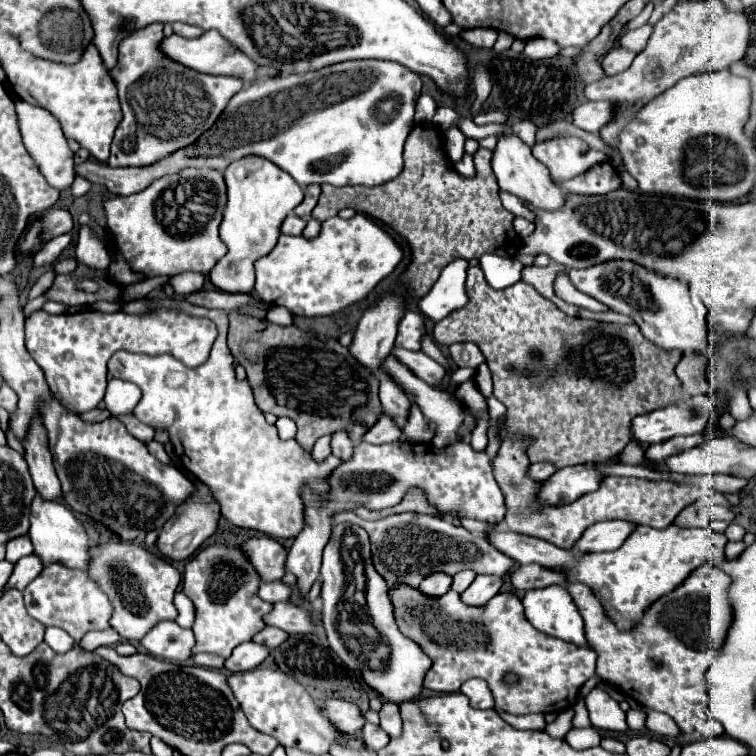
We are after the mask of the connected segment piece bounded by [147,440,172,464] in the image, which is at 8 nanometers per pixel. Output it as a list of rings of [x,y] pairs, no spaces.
[[[152,440],[147,444],[149,452],[163,464],[172,464],[170,456],[164,449],[164,445]]]

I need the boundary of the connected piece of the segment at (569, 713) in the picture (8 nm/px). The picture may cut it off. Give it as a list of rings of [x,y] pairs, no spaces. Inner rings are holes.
[[[570,709],[558,715],[555,721],[548,723],[545,731],[553,738],[563,739],[572,728],[574,710]]]

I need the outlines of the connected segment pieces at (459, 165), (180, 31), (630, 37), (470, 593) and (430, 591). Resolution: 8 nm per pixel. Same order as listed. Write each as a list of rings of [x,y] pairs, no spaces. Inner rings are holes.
[[[464,154],[462,160],[458,160],[458,162],[454,164],[454,168],[458,170],[458,174],[462,174],[462,176],[466,176],[466,178],[474,176],[474,162],[472,162],[472,156],[470,156],[470,154]]]
[[[178,22],[172,28],[174,28],[174,34],[184,36],[184,38],[198,38],[198,36],[204,34],[202,28],[194,28],[194,26],[188,26],[188,24],[178,24]]]
[[[644,24],[644,26],[636,28],[636,30],[628,30],[626,34],[622,34],[618,44],[622,48],[634,52],[634,54],[640,54],[642,48],[646,48],[646,42],[648,42],[650,34],[652,34],[652,24]]]
[[[476,576],[474,582],[460,594],[460,600],[466,606],[484,606],[492,596],[498,594],[500,586],[500,576]]]
[[[434,574],[434,576],[428,576],[426,580],[422,580],[422,584],[420,584],[420,592],[424,594],[424,596],[436,596],[436,598],[440,598],[440,596],[444,596],[448,590],[450,590],[450,576],[442,576],[442,574]]]

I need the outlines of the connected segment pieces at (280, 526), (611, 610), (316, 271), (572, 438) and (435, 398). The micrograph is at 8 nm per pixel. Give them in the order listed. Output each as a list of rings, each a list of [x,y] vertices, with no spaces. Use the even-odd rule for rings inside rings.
[[[149,299],[135,300],[124,305],[123,312],[128,314],[144,314],[152,308],[178,308],[186,310],[189,314],[198,317],[210,318],[218,326],[218,338],[212,346],[208,362],[204,362],[198,368],[186,368],[182,362],[178,362],[170,354],[160,356],[148,356],[148,354],[132,354],[132,352],[116,352],[108,362],[108,374],[120,380],[128,380],[136,384],[142,390],[142,400],[134,408],[134,416],[148,424],[148,426],[162,426],[170,434],[170,442],[174,444],[174,452],[180,464],[196,476],[200,482],[210,486],[214,492],[214,498],[218,500],[222,508],[222,516],[226,516],[234,526],[256,530],[262,534],[268,534],[278,540],[296,538],[302,528],[306,526],[304,514],[306,504],[302,490],[310,488],[316,498],[326,498],[330,494],[330,476],[340,466],[340,460],[336,456],[328,456],[322,464],[316,464],[296,440],[280,440],[276,426],[270,426],[264,420],[264,414],[254,402],[252,388],[246,380],[238,382],[234,376],[234,358],[230,356],[226,334],[228,334],[228,312],[226,310],[206,310],[204,307],[192,306],[184,300],[176,299]]]
[[[672,524],[664,530],[656,530],[650,526],[638,526],[618,550],[580,556],[572,550],[562,550],[546,540],[518,536],[514,532],[490,532],[490,544],[494,544],[500,552],[510,556],[518,564],[540,564],[548,570],[566,574],[568,582],[580,582],[592,588],[606,616],[622,632],[630,632],[632,628],[636,628],[648,608],[658,598],[676,590],[698,566],[712,560],[722,560],[726,542],[728,540],[724,534],[718,534],[710,528],[680,528]]]
[[[366,214],[350,220],[328,218],[316,238],[282,234],[276,248],[256,262],[256,294],[268,306],[284,306],[298,316],[328,316],[364,300],[402,260],[394,238]]]
[[[478,266],[468,268],[466,294],[468,304],[450,312],[444,320],[434,326],[434,340],[444,346],[450,346],[454,342],[474,342],[476,346],[480,346],[486,364],[492,372],[494,396],[508,408],[508,434],[530,436],[532,440],[532,444],[526,448],[526,456],[530,458],[530,462],[550,462],[556,468],[566,468],[616,458],[622,448],[630,442],[630,426],[636,416],[652,412],[666,404],[674,404],[682,398],[680,382],[674,374],[674,368],[680,362],[682,354],[662,352],[660,348],[654,348],[654,344],[650,344],[640,334],[636,324],[626,326],[624,336],[616,324],[570,318],[564,312],[558,312],[558,308],[550,300],[542,298],[534,290],[534,286],[522,280],[510,288],[492,290],[486,284]],[[602,336],[618,336],[624,340],[600,340]],[[532,352],[538,352],[538,358],[534,358]]]
[[[392,356],[386,358],[386,362],[384,362],[382,368],[386,368],[386,372],[390,372],[390,376],[394,376],[394,380],[398,380],[398,384],[406,390],[406,394],[408,394],[414,402],[420,404],[422,414],[426,416],[426,420],[430,420],[432,424],[436,424],[436,430],[438,430],[438,432],[436,432],[436,436],[432,438],[432,444],[434,444],[436,448],[446,448],[446,446],[450,446],[452,442],[458,440],[458,430],[460,430],[460,426],[462,426],[462,404],[460,404],[460,400],[458,400],[454,394],[450,394],[450,392],[446,392],[446,390],[442,390],[442,388],[434,388],[434,386],[426,384],[424,380],[418,380],[404,364],[398,364],[398,360],[394,360]]]

